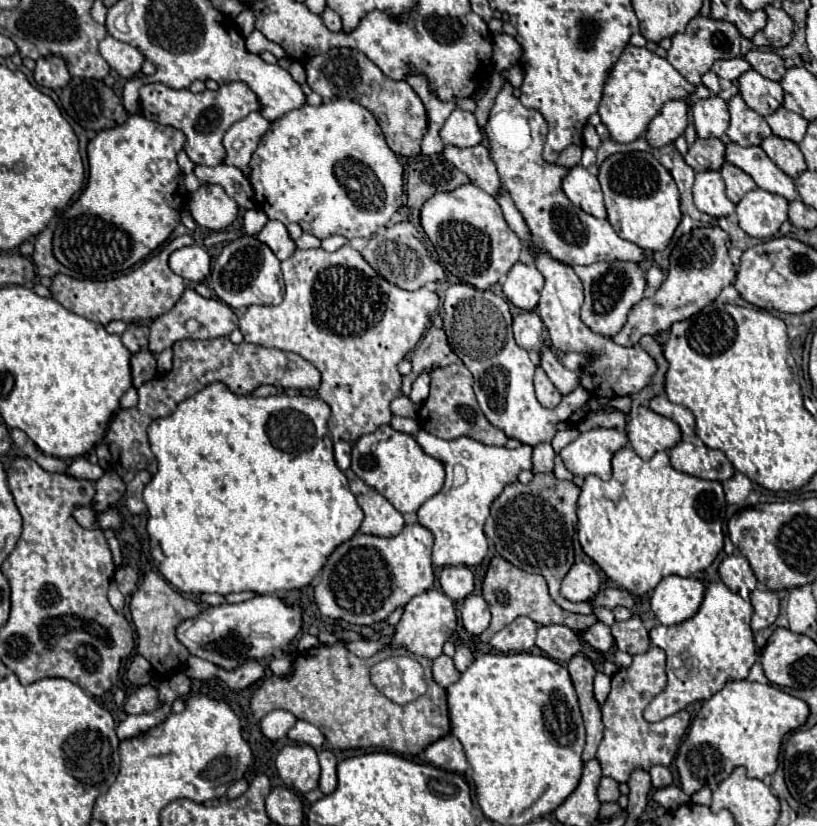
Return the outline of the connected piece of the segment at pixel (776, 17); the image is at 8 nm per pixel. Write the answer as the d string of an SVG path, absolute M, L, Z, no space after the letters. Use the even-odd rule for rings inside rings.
M766 5L764 11L768 13L768 23L760 33L752 37L752 43L756 47L774 47L774 49L786 47L794 35L794 21L778 5Z

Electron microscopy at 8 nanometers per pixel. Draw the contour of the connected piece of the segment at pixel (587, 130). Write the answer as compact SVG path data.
M590 123L584 127L584 145L590 147L590 149L598 149L600 147L600 137L598 137L594 125L590 125Z

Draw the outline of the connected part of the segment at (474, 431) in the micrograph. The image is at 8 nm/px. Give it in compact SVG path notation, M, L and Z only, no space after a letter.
M462 361L442 367L442 369L440 367L434 369L430 375L430 397L418 409L420 427L440 439L470 437L470 439L482 441L486 445L506 445L506 441L508 441L506 433L500 431L498 427L494 427L480 411L478 403L476 403L476 395L472 391L472 383L474 383L474 377L464 367Z

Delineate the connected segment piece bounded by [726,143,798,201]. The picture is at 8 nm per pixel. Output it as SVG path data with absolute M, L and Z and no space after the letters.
M726 143L726 161L744 169L760 189L780 195L786 201L798 197L796 183L784 171L780 171L760 147L740 147L736 143Z

